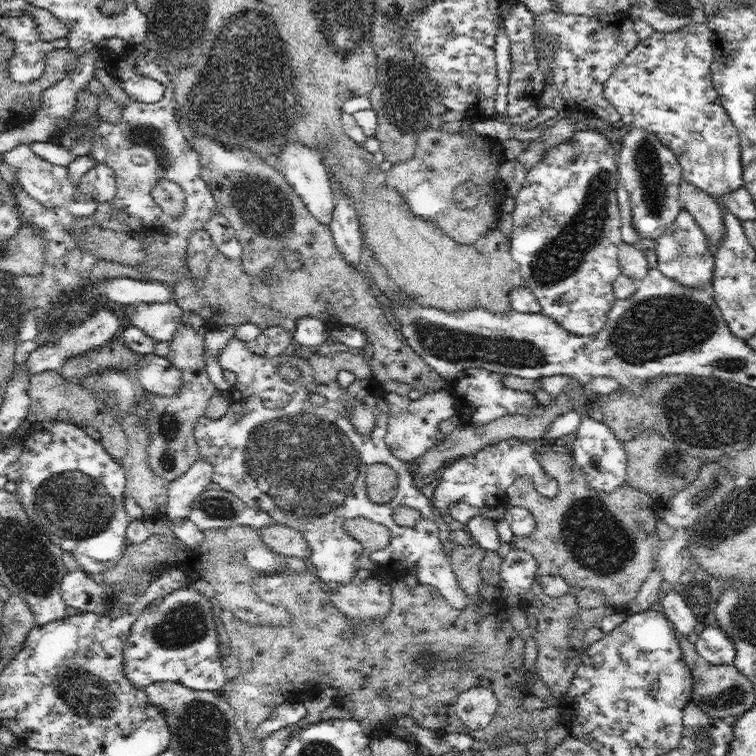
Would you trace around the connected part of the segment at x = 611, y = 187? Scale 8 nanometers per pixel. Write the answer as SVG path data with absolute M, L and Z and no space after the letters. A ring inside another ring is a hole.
M593 128L575 132L570 140L562 142L559 146L547 151L544 159L527 172L526 181L524 182L524 185L520 186L520 190L518 190L518 195L514 199L515 206L510 213L514 221L514 228L512 229L512 234L510 234L509 238L510 254L518 263L526 287L532 290L536 299L538 299L538 303L540 303L540 307L542 307L542 314L550 316L552 319L556 319L556 322L560 323L566 331L580 336L596 334L607 321L610 309L612 308L613 302L616 300L615 294L613 293L613 283L621 274L617 257L618 249L623 243L623 240L621 239L622 218L620 217L617 191L617 186L620 182L617 158L617 145L609 142L603 132L599 132Z

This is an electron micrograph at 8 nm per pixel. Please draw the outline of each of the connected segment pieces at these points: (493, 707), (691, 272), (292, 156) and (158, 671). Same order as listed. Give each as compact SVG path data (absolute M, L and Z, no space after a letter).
M473 687L457 696L455 712L466 727L486 728L498 715L498 699L490 688Z
M682 208L674 222L657 238L655 242L658 270L664 277L688 288L704 286L708 294L713 294L712 280L715 256L708 249L706 235L695 221L695 218Z
M286 144L280 154L269 161L286 177L288 185L300 196L310 214L328 226L335 208L334 194L331 189L331 174L324 167L321 155L302 144Z
M192 584L178 588L170 592L168 596L154 600L150 606L139 614L137 622L132 626L123 651L124 675L136 689L146 690L156 682L171 681L184 687L200 691L218 691L227 684L224 670L222 669L223 658L220 657L219 635L213 617L211 600L200 594Z

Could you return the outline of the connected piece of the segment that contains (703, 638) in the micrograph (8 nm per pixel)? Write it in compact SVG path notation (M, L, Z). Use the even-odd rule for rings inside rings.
M707 623L707 628L699 637L693 638L696 651L700 657L712 665L732 665L736 657L736 650L731 639L723 632L723 628Z

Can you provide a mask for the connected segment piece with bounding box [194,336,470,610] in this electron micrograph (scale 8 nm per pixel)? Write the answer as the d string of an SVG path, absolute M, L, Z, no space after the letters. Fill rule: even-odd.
M235 336L232 337L217 358L221 368L234 372L237 378L237 382L231 386L232 397L228 398L230 407L227 414L219 420L211 420L204 415L194 428L194 437L196 437L200 456L208 459L208 463L212 465L212 481L219 484L220 488L234 493L250 508L268 513L275 524L299 530L310 545L309 562L313 564L317 570L316 575L324 584L327 582L348 584L358 572L356 566L358 566L358 556L363 553L363 546L344 529L344 522L359 516L382 524L390 530L388 546L368 554L374 562L382 564L394 561L402 568L398 572L405 575L413 568L416 570L415 575L420 583L436 587L452 607L462 610L468 604L470 596L460 589L456 575L450 567L450 556L444 552L439 538L440 532L436 526L436 517L432 513L433 505L428 497L420 498L420 504L418 504L420 489L416 485L412 486L412 473L408 471L408 464L396 458L385 443L391 413L384 399L386 392L384 384L376 380L374 376L365 379L356 376L352 384L347 386L347 392L353 394L357 400L364 400L363 403L369 406L376 416L376 423L371 432L361 435L349 420L349 409L346 407L346 401L342 399L342 387L336 380L328 384L319 384L313 377L312 367L306 358L296 356L294 352L291 355L282 352L274 358L268 358L254 354L246 343ZM280 364L293 366L301 377L297 381L286 381L276 371L280 368ZM310 393L320 393L324 397L324 404L312 406L309 403ZM374 463L386 463L398 474L402 474L400 496L394 497L390 503L374 503L367 495L365 481L367 468ZM401 504L411 506L421 513L421 519L413 527L399 526L392 519L394 508Z

